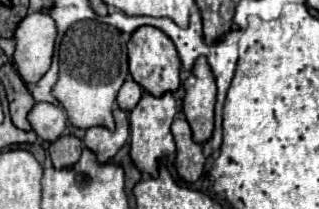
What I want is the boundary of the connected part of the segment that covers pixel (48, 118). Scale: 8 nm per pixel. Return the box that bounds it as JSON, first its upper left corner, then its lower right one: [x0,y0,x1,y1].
[29,103,67,141]

